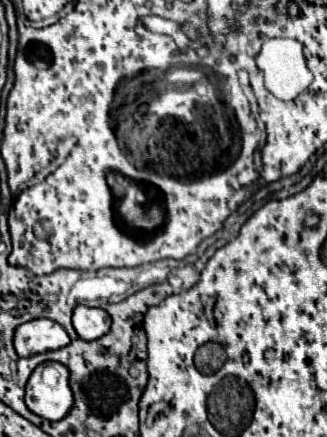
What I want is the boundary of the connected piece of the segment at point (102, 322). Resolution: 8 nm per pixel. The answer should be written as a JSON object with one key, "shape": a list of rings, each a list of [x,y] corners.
{"shape":[[[77,305],[73,309],[73,327],[81,339],[93,341],[109,331],[111,319],[109,319],[107,311],[103,311],[103,309]]]}

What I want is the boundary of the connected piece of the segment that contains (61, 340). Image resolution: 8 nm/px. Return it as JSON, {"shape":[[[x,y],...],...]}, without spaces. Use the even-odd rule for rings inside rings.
{"shape":[[[45,317],[21,323],[15,329],[15,351],[19,357],[31,357],[37,353],[45,353],[45,351],[53,351],[53,349],[61,349],[65,345],[69,345],[69,335],[67,331]]]}

